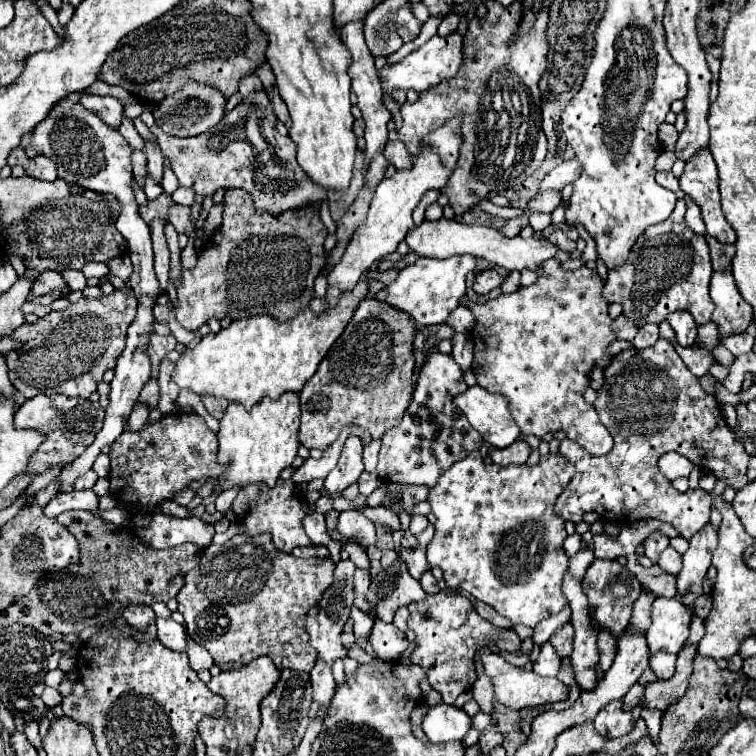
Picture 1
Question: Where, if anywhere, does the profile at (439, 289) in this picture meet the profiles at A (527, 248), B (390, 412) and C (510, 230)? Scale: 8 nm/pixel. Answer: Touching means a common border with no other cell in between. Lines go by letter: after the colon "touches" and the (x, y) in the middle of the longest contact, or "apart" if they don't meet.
A: touches (449, 256)
B: touches (392, 306)
C: apart

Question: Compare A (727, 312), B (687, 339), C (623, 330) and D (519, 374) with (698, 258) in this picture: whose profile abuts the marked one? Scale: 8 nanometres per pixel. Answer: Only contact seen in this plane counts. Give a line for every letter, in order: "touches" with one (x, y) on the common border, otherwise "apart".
A: touches (710, 295)
B: touches (688, 312)
C: touches (630, 320)
D: touches (602, 294)

